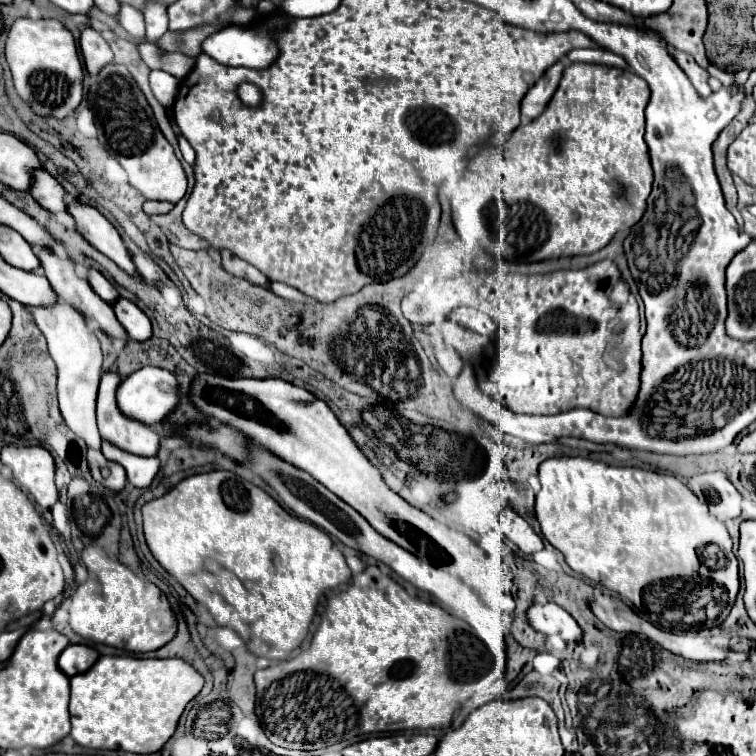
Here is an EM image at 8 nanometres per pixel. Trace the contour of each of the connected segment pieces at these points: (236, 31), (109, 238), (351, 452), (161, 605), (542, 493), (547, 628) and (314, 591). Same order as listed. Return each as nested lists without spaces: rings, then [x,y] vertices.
[[[230,25],[214,35],[208,35],[202,43],[202,53],[222,65],[242,65],[254,69],[260,63],[272,65],[278,57],[278,47],[274,45],[272,33],[262,33],[254,27]]]
[[[68,205],[68,213],[74,217],[78,231],[84,235],[84,239],[94,245],[100,253],[110,257],[120,269],[124,269],[132,277],[140,277],[138,269],[134,267],[134,261],[130,259],[130,251],[126,249],[120,233],[114,229],[114,225],[92,205]]]
[[[200,373],[190,385],[190,401],[192,405],[208,419],[216,419],[218,423],[232,425],[234,429],[242,431],[252,441],[258,441],[260,447],[272,451],[280,459],[296,465],[302,471],[308,471],[316,481],[320,481],[324,487],[328,487],[332,493],[336,493],[340,499],[346,499],[348,505],[352,505],[360,515],[366,517],[366,521],[386,539],[394,541],[396,545],[404,547],[412,555],[418,555],[418,559],[432,563],[436,567],[442,567],[444,571],[460,577],[466,585],[470,585],[478,593],[478,573],[486,573],[486,553],[468,537],[464,539],[448,539],[448,535],[460,535],[460,531],[454,531],[446,527],[444,523],[432,519],[424,511],[412,507],[408,501],[404,501],[398,493],[394,493],[382,479],[380,471],[364,457],[364,453],[358,449],[354,439],[348,435],[348,431],[340,425],[332,409],[318,397],[314,397],[310,391],[296,387],[284,379],[228,379],[218,375],[206,375]]]
[[[86,545],[82,561],[88,567],[88,581],[70,596],[70,627],[92,643],[104,643],[132,653],[156,651],[176,635],[176,617],[166,595],[150,581],[138,577],[120,561],[106,555],[102,547]]]
[[[554,457],[554,459],[546,459],[544,463],[540,463],[538,467],[538,477],[542,483],[542,489],[536,495],[536,519],[542,527],[544,537],[558,549],[564,553],[566,563],[580,575],[602,583],[604,587],[620,593],[624,599],[628,599],[634,607],[634,611],[638,611],[638,615],[642,615],[642,619],[646,619],[648,623],[654,623],[654,627],[662,627],[662,631],[670,631],[670,633],[700,633],[712,627],[722,625],[722,621],[728,617],[738,587],[740,587],[740,579],[738,579],[738,559],[732,553],[732,539],[724,527],[722,521],[718,521],[716,517],[712,517],[708,513],[706,503],[702,503],[682,481],[678,481],[672,475],[662,475],[662,473],[654,473],[654,471],[642,471],[642,469],[634,469],[634,467],[612,467],[606,465],[602,461],[592,461],[592,459],[584,459],[584,457]]]
[[[534,603],[528,609],[530,625],[544,635],[558,635],[566,643],[582,643],[582,629],[576,619],[556,603]]]
[[[232,471],[186,477],[164,497],[142,507],[144,535],[152,557],[208,609],[220,627],[236,631],[250,653],[272,661],[286,659],[306,639],[320,595],[350,581],[342,551],[322,529],[286,511],[276,499]]]

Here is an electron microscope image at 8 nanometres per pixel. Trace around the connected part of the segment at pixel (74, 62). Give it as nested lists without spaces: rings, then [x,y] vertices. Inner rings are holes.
[[[16,19],[6,41],[6,61],[10,65],[16,93],[40,117],[66,119],[82,101],[84,69],[72,33],[54,19]]]

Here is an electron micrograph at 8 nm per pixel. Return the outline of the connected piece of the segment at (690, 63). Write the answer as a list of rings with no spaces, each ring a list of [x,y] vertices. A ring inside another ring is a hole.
[[[672,47],[670,51],[672,51],[672,55],[678,59],[678,65],[684,69],[684,73],[688,75],[690,83],[694,85],[694,89],[696,89],[702,97],[712,95],[712,89],[710,89],[708,83],[706,83],[706,81],[708,81],[708,71],[702,69],[702,67],[692,59],[692,55],[682,53],[682,51],[676,51],[674,47]]]

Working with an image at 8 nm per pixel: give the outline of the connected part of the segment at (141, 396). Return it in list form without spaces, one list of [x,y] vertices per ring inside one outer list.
[[[142,367],[140,371],[134,371],[132,375],[124,377],[116,391],[116,403],[118,409],[136,421],[142,421],[146,425],[162,423],[170,411],[178,405],[178,381],[176,377],[160,367]]]

